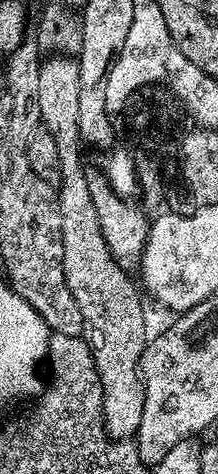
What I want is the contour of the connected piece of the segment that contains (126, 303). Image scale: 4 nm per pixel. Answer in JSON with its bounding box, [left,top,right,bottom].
[37,55,147,440]

